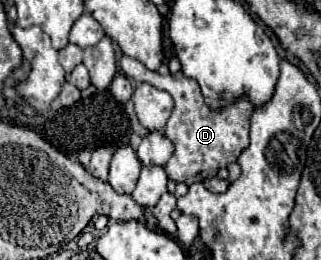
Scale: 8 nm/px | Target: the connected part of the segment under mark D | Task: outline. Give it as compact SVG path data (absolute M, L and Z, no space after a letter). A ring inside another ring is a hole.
M122 55L118 59L120 71L134 79L136 83L150 83L158 89L168 91L174 97L174 111L166 123L164 135L174 143L174 155L166 163L166 173L170 181L176 183L200 183L216 175L218 167L228 167L228 163L234 163L238 155L248 147L248 129L250 129L250 115L252 115L252 103L248 99L240 99L226 109L214 113L204 103L200 87L194 79L186 77L182 71L162 77L156 71L146 69L138 59L132 59L128 55Z

